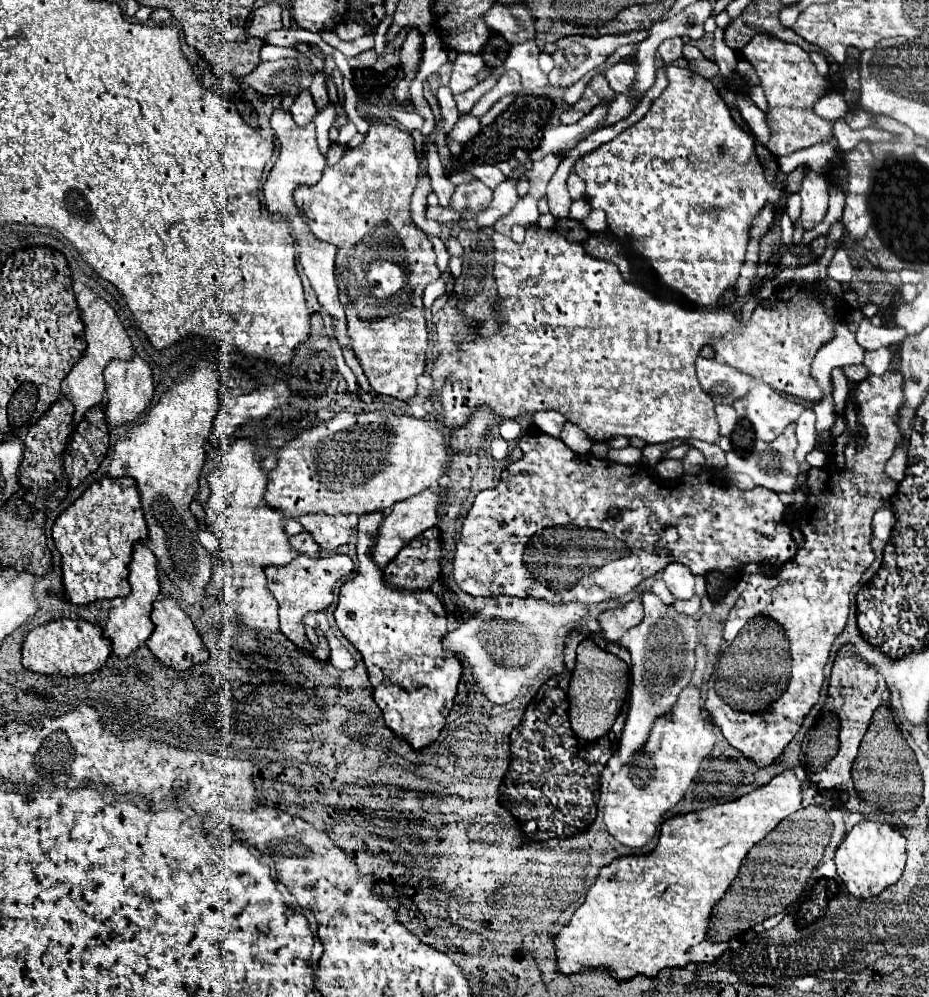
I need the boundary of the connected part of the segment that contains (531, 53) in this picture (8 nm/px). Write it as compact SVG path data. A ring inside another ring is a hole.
M528 41L524 45L512 45L504 61L504 69L516 69L524 85L546 87L548 77L538 67L538 55L540 55L540 49L536 41Z

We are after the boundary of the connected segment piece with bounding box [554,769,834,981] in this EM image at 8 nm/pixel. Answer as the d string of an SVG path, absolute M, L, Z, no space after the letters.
M786 769L784 773L780 773L778 777L774 777L768 785L756 789L754 793L748 793L748 795L742 795L740 799L732 801L732 803L724 803L724 805L716 805L716 807L708 807L704 811L698 811L698 813L686 813L686 815L676 815L676 817L670 817L668 821L664 821L662 825L662 833L660 833L660 841L656 845L656 849L650 853L650 855L644 855L644 857L636 857L636 855L630 855L630 857L618 857L616 861L612 861L610 865L606 865L604 869L600 869L600 875L596 877L594 885L590 887L586 899L584 899L584 905L580 905L570 923L562 927L562 931L554 937L554 947L556 947L556 965L558 965L558 973L562 975L574 975L574 973L582 973L586 969L606 969L616 981L628 981L636 975L644 975L644 977L656 977L658 971L666 969L666 967L686 967L688 963L714 963L718 957L720 957L720 945L712 945L712 941L708 943L708 919L710 919L710 911L714 907L714 903L726 893L728 889L728 883L734 881L740 865L742 865L742 859L746 857L746 853L752 849L752 845L756 845L762 837L766 837L784 817L792 815L794 811L798 809L804 809L808 805L822 805L822 807L832 807L832 795L826 795L826 793L820 793L814 785L808 785L808 787L800 787L800 781L796 779L794 771Z

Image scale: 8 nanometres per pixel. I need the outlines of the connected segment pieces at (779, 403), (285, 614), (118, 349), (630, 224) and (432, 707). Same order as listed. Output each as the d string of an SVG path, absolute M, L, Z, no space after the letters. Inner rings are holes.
M756 383L746 397L746 419L752 423L756 437L766 443L774 441L802 411L802 405L792 403L766 383Z
M298 555L292 563L284 565L284 567L268 567L264 569L266 577L268 577L268 591L274 595L274 599L278 601L280 607L280 631L294 643L294 647L298 651L304 653L312 653L316 655L316 647L310 645L310 641L304 635L304 627L302 627L302 617L306 613L316 613L316 611L324 611L326 607L330 607L332 599L334 599L334 587L336 583L350 575L354 571L354 563L348 555L330 555L324 559L310 559L306 555Z
M84 287L78 295L76 295L76 303L80 309L80 319L84 323L84 339L86 339L86 349L82 359L70 369L70 373L66 375L66 379L62 381L62 395L72 401L74 405L74 423L80 423L84 413L96 405L102 403L104 399L104 379L102 379L102 371L104 367L112 361L112 359L122 359L122 361L130 361L134 357L132 351L132 343L130 337L126 335L120 319L116 317L114 309L100 299L98 295L94 295L88 287Z
M668 65L666 69L668 73L668 87L666 91L652 103L648 115L644 119L640 119L638 123L634 123L632 127L628 127L626 131L622 131L616 139L608 141L606 145L600 145L598 149L594 149L592 153L580 157L574 165L574 171L584 179L586 183L586 201L590 203L590 207L594 209L602 209L606 213L606 219L608 219L608 227L610 231L624 243L632 241L632 249L640 255L644 255L652 267L656 269L656 273L660 275L660 279L684 293L690 301L694 301L696 305L702 305L702 307L708 307L708 305L714 305L718 301L718 297L732 289L736 279L738 279L738 271L744 263L744 255L746 255L746 245L748 245L748 229L752 225L752 219L760 213L760 209L766 205L766 203L778 203L778 197L780 197L780 191L782 191L782 183L776 181L776 183L768 183L766 177L764 177L764 171L762 171L762 165L756 157L756 151L754 151L754 139L750 133L746 133L730 115L730 109L728 105L724 103L724 99L720 97L720 93L716 91L716 87L712 85L710 79L704 79L702 75L690 71L690 69L680 69L680 67L674 67L674 65Z
M366 513L358 519L358 571L342 585L334 619L342 635L362 655L386 727L414 751L422 751L438 739L446 723L462 677L462 665L458 657L442 649L446 611L440 599L432 591L392 589L382 579L382 569L372 561L372 547L382 519L382 513Z

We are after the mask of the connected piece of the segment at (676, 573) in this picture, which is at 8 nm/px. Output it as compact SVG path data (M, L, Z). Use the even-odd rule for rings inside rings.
M676 563L668 565L662 571L662 579L676 599L694 597L694 577L692 577L692 573L688 573L688 569L684 569L684 565L676 565Z

